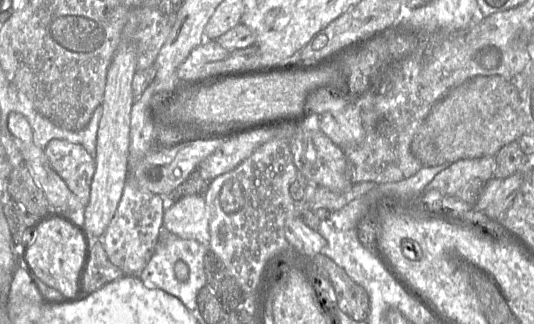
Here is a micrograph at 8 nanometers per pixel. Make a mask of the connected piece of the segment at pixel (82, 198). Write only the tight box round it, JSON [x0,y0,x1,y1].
[44,139,95,204]

